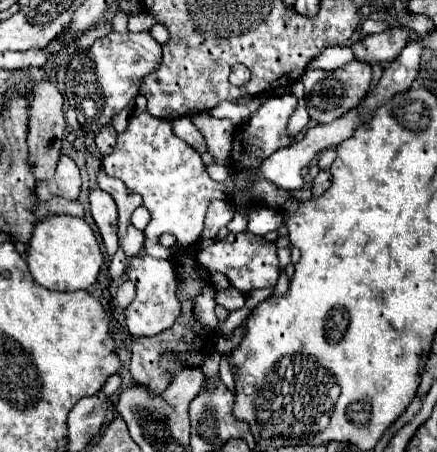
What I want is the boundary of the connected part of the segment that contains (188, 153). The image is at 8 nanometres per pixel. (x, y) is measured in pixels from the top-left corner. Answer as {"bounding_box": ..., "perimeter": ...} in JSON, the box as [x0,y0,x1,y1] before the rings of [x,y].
{"bounding_box":[101,111,233,247],"perimeter":[[[147,111],[133,117],[129,127],[117,135],[113,153],[101,159],[101,169],[105,175],[121,179],[131,193],[139,193],[143,197],[143,207],[151,213],[151,223],[145,227],[147,245],[155,245],[163,233],[175,235],[175,239],[185,247],[197,243],[209,201],[233,199],[231,179],[215,183],[207,175],[201,157],[173,133],[171,121],[157,119]]]}

